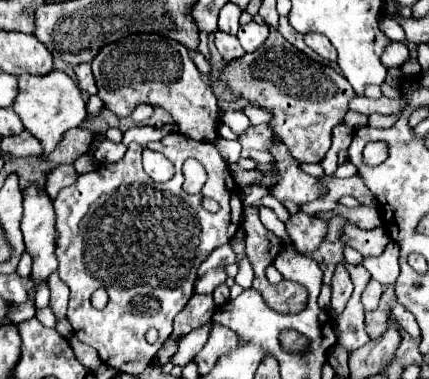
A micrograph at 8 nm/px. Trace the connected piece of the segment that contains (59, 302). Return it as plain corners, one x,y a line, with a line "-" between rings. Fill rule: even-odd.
52,272
52,276
48,278
48,286
50,286
50,308
54,310
54,314
58,318
64,318
68,308
68,286
58,278
56,272

